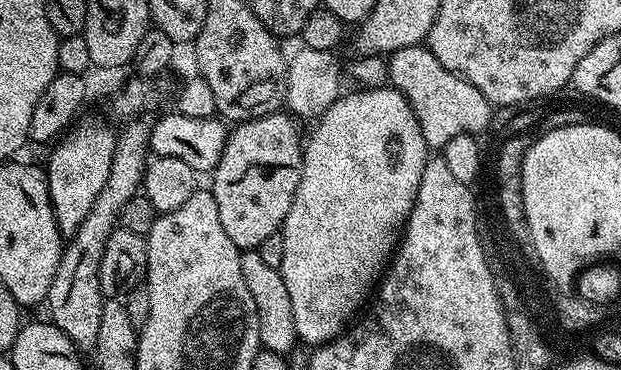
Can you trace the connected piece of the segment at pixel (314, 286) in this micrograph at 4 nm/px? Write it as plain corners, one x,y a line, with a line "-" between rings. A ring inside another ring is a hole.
386,84
379,88
354,89
354,94
342,93
339,98
320,118
316,119
314,128
303,142
301,152
301,179
299,188
295,192
295,200
291,204
291,212
287,212
285,224
279,233
283,238
283,260
280,272
283,280
287,284
287,296
291,296
291,308
295,312
295,332
302,343
306,342
309,348
324,346
326,342
333,341
350,325
353,313
364,304
370,301
375,287
380,283
395,251
403,237
405,223
409,220
409,213
413,210
413,205
419,192
419,184
423,180
423,168
431,157
431,148
423,140
423,128
419,128
419,120
415,120
415,112
411,104
401,91
393,89

